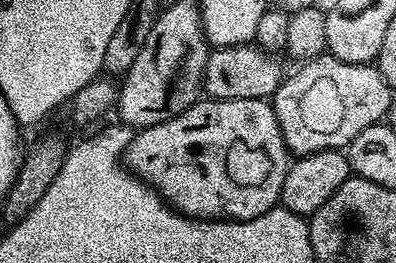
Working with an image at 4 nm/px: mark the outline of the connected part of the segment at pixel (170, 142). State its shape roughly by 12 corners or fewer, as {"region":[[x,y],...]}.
{"region":[[201,98],[125,167],[190,219],[280,203],[271,102]]}

